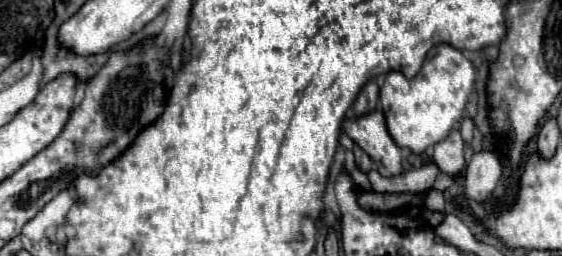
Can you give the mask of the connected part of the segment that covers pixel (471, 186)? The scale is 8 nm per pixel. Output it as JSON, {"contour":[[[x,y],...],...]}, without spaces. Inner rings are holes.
{"contour":[[[499,152],[473,154],[465,168],[465,198],[485,202],[503,176],[503,158]]]}

